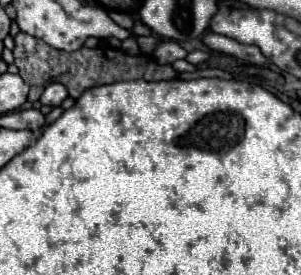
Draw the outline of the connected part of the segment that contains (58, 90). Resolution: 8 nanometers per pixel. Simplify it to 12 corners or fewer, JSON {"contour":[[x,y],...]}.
{"contour":[[51,83],[43,95],[41,105],[57,107],[67,97],[61,83]]}

